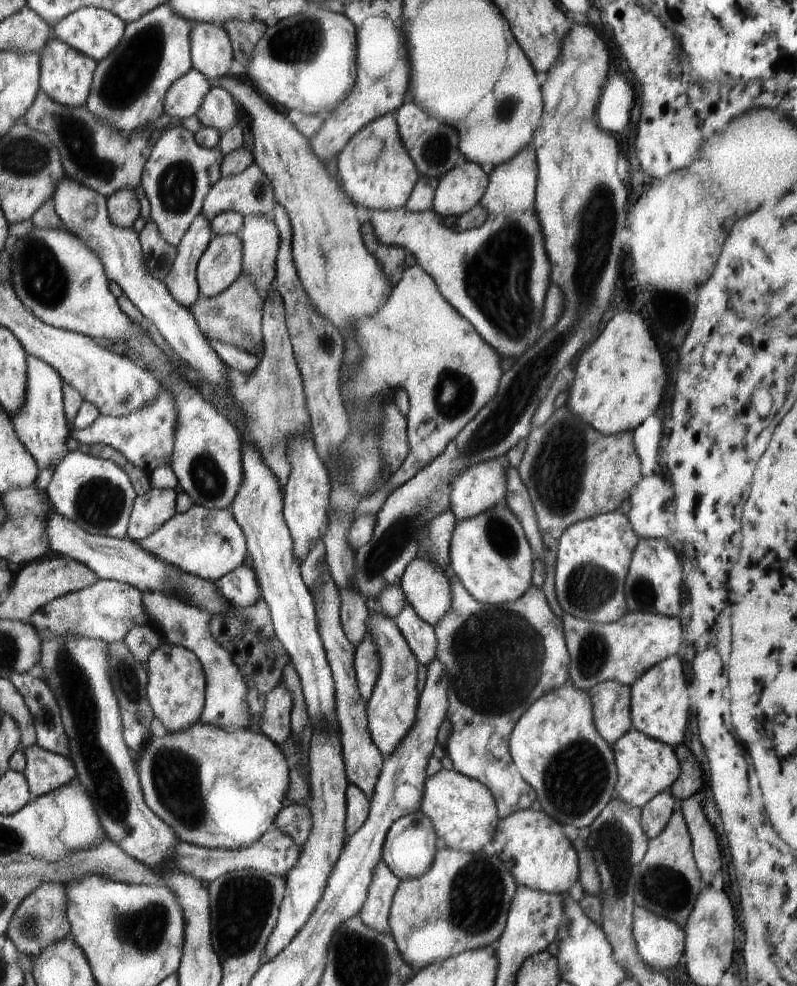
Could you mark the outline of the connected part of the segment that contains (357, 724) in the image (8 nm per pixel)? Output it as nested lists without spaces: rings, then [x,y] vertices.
[[[326,563],[323,564],[321,580],[323,581],[323,585],[320,585],[315,590],[315,594],[318,598],[314,600],[313,596],[313,601],[315,602],[315,616],[317,617],[319,638],[322,642],[324,653],[326,654],[326,659],[328,660],[328,665],[330,666],[334,680],[335,714],[340,741],[343,747],[345,770],[347,771],[348,781],[352,785],[358,786],[358,788],[366,794],[368,800],[372,800],[374,788],[376,788],[376,784],[378,784],[378,776],[380,776],[382,766],[384,766],[384,758],[370,736],[368,716],[366,716],[366,703],[364,702],[364,698],[360,696],[360,690],[357,688],[355,678],[355,648],[348,642],[341,628],[339,614],[341,601],[337,585],[331,578]]]

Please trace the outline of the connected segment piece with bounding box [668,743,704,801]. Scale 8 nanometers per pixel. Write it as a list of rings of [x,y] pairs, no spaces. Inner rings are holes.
[[[684,743],[675,746],[674,752],[680,764],[680,776],[668,791],[681,801],[693,796],[700,797],[704,783],[699,762]]]

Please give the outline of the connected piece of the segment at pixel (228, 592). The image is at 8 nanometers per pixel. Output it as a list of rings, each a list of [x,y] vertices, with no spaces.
[[[242,564],[217,581],[223,598],[234,607],[253,606],[261,598],[253,568]]]

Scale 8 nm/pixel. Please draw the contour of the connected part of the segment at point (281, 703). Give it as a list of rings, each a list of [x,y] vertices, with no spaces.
[[[283,682],[265,695],[259,730],[278,746],[284,746],[291,736],[292,706],[292,695]]]

